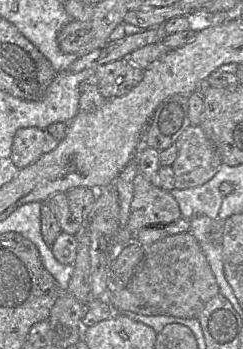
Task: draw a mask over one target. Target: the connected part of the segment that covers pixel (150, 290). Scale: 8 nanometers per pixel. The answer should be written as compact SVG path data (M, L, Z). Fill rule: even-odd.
M190 232L167 235L149 245L126 288L160 310L160 315L180 318L197 318L206 303L220 292L206 256Z

